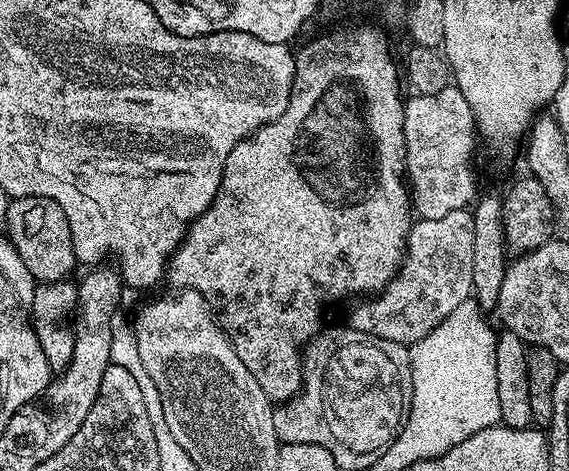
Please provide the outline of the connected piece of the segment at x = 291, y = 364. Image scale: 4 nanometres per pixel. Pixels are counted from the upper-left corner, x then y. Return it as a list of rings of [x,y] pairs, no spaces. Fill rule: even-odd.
[[[375,25],[349,27],[346,31],[329,31],[326,35],[315,36],[301,48],[296,48],[295,77],[287,109],[283,109],[283,113],[275,121],[246,135],[239,141],[239,145],[235,145],[235,149],[231,149],[221,174],[221,187],[217,196],[211,206],[189,224],[184,239],[167,264],[167,279],[174,283],[174,288],[199,293],[209,302],[209,310],[213,312],[217,326],[233,342],[235,353],[239,353],[239,361],[247,365],[251,377],[259,381],[259,389],[263,389],[263,393],[271,401],[291,399],[301,390],[303,348],[322,330],[321,318],[324,317],[325,310],[348,295],[365,297],[383,290],[395,278],[405,259],[405,241],[415,219],[411,214],[411,191],[407,186],[405,169],[405,105],[403,94],[401,95],[403,79],[399,74],[398,60],[397,63],[393,60],[389,47],[389,35]]]

